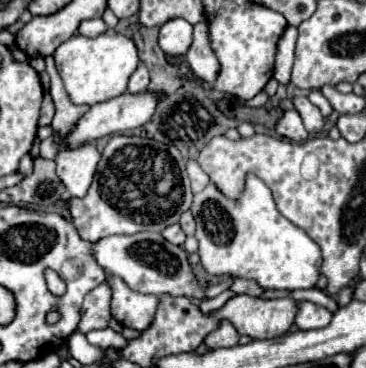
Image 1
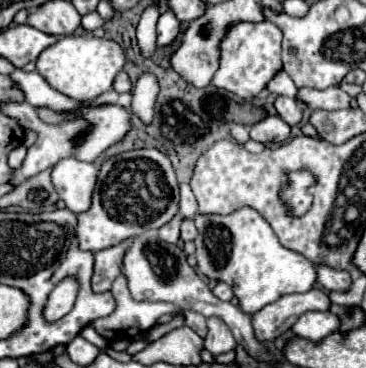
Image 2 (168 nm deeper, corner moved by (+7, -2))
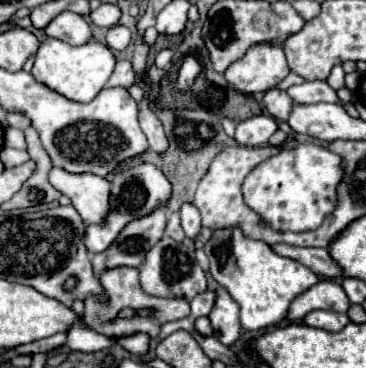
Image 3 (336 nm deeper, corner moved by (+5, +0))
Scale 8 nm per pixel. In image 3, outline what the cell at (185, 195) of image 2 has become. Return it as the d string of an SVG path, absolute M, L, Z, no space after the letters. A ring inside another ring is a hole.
M183 203L179 213L181 213L181 227L183 227L185 235L193 239L201 229L201 215L199 215L197 207L193 203Z

